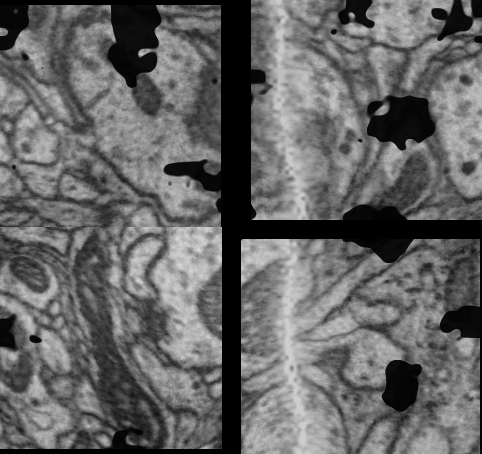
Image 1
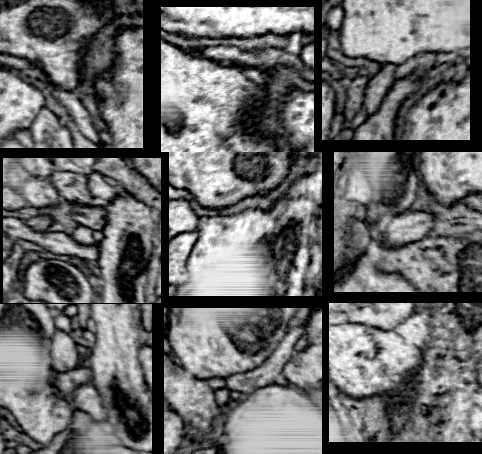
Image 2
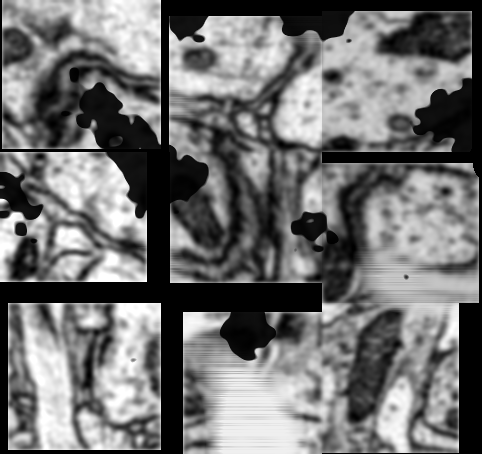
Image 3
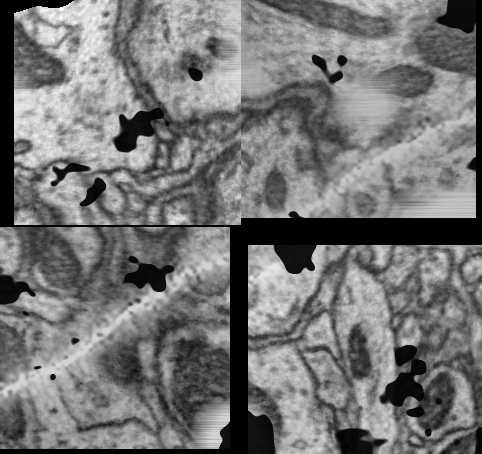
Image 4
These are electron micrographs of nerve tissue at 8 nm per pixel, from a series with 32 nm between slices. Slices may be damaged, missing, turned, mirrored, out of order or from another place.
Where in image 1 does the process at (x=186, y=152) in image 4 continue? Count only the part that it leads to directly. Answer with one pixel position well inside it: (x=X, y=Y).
(x=308, y=5)

